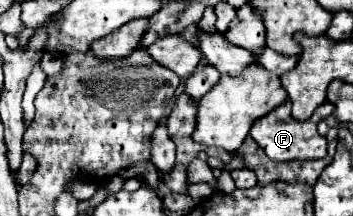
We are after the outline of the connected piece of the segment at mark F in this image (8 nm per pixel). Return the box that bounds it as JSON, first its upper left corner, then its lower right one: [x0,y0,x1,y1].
[251,102,333,162]

